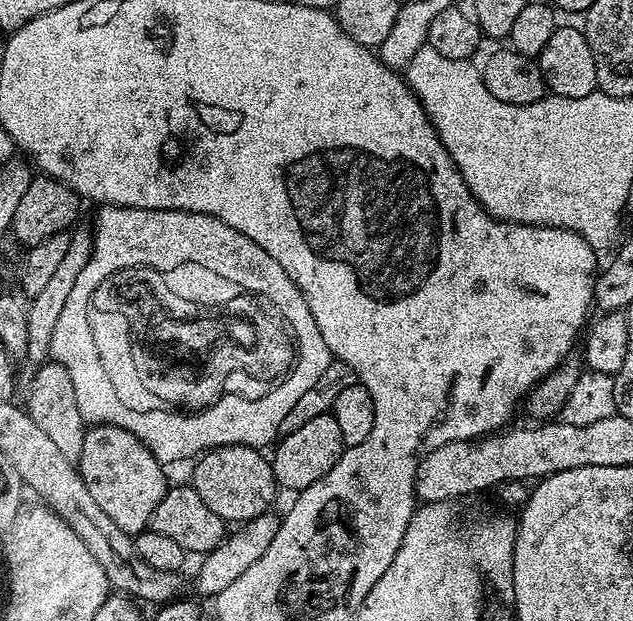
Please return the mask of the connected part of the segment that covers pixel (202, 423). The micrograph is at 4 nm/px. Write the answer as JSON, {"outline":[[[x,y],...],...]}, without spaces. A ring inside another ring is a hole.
{"outline":[[[114,204],[98,207],[96,211],[102,217],[97,255],[77,280],[68,307],[59,314],[49,347],[50,357],[60,362],[67,374],[71,374],[71,386],[75,386],[75,402],[79,402],[79,414],[85,419],[86,425],[110,424],[127,430],[139,438],[143,446],[147,446],[147,450],[162,466],[177,464],[180,460],[192,461],[211,448],[223,446],[242,444],[258,450],[268,449],[282,435],[283,418],[287,418],[295,402],[299,402],[299,397],[308,388],[315,386],[315,382],[323,375],[323,370],[327,370],[335,358],[329,352],[327,342],[323,342],[323,334],[319,334],[319,326],[311,315],[311,306],[307,306],[307,298],[303,298],[299,286],[287,278],[287,270],[283,270],[283,266],[279,266],[279,262],[275,262],[267,250],[255,246],[247,234],[231,230],[227,222],[219,222],[219,218],[214,216],[170,208],[143,210]],[[138,261],[158,266],[199,262],[199,266],[226,276],[228,282],[273,299],[281,312],[292,321],[300,341],[300,364],[297,365],[296,372],[273,395],[267,395],[264,399],[226,399],[217,404],[217,408],[208,407],[190,417],[154,412],[139,414],[123,408],[114,399],[109,381],[97,362],[93,342],[85,325],[85,303],[108,271]]]}

